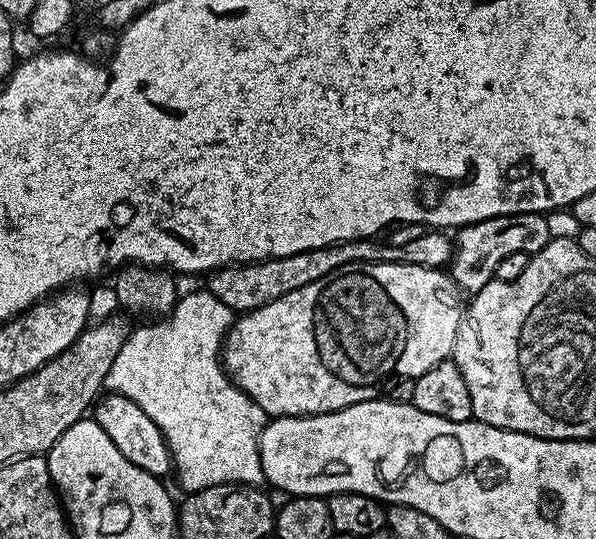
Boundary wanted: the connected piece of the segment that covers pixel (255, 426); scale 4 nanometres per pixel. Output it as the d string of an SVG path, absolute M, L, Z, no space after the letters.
M200 287L196 293L184 292L180 296L179 302L176 303L173 312L168 313L166 317L156 320L154 323L140 324L143 325L140 329L139 326L132 328L131 333L121 347L121 351L117 351L117 359L113 359L113 367L109 367L106 388L112 393L125 395L125 399L137 403L137 407L141 407L141 411L145 411L145 415L149 415L149 419L153 419L153 423L157 423L157 427L163 432L163 437L167 441L167 446L171 452L173 477L179 480L179 485L183 488L182 492L184 494L196 493L205 487L217 487L218 485L262 486L265 481L263 468L261 467L261 455L259 454L259 436L263 428L267 426L269 418L265 411L261 411L261 407L257 407L257 403L253 403L253 399L249 399L249 395L245 395L231 382L221 360L223 339L236 320L235 310L225 307L225 303L221 303L221 299L217 299L217 295L213 295L210 289Z

